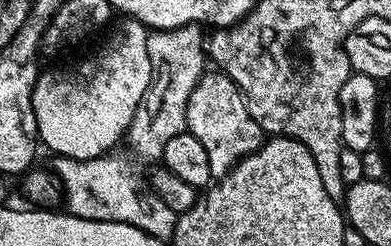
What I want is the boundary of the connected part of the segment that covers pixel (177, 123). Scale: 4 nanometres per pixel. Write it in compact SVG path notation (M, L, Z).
M199 25L174 27L172 30L153 29L148 36L146 52L150 52L152 79L148 90L134 112L133 122L168 122L168 139L185 133L188 129L186 104L190 92L206 72L206 38Z

